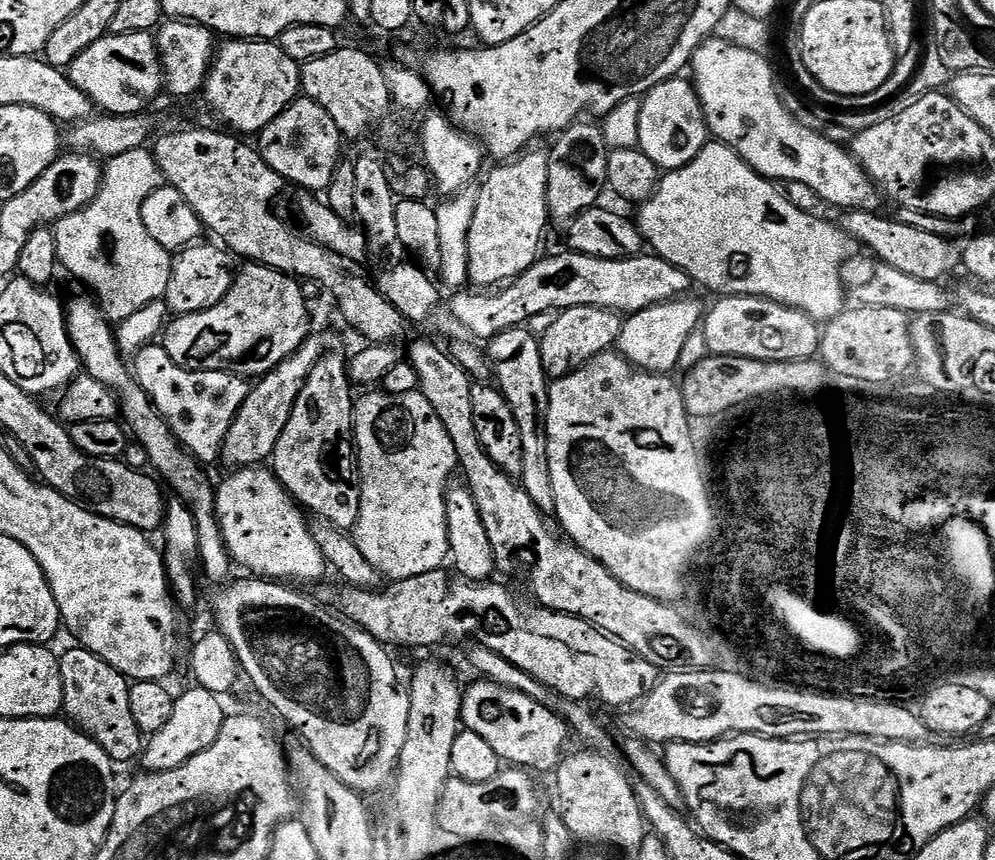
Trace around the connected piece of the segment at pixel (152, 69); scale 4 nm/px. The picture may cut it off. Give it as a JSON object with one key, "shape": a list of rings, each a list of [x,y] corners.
{"shape":[[[135,32],[134,34],[118,34],[103,36],[98,42],[94,42],[94,46],[88,47],[86,50],[82,50],[82,54],[78,54],[78,58],[74,58],[74,62],[66,69],[68,77],[74,82],[74,86],[78,86],[78,90],[82,90],[82,94],[86,94],[92,100],[93,105],[101,113],[110,115],[110,116],[139,116],[145,110],[151,109],[148,108],[156,100],[156,95],[161,95],[162,89],[164,87],[164,71],[160,65],[160,55],[156,49],[156,38],[152,32]]]}

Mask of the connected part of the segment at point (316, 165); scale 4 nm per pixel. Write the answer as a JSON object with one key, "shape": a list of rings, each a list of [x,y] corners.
{"shape":[[[297,98],[292,105],[274,122],[267,124],[258,133],[260,157],[289,185],[297,184],[297,189],[313,194],[323,193],[334,178],[334,170],[340,164],[342,137],[334,118],[318,106],[318,102],[307,98]]]}

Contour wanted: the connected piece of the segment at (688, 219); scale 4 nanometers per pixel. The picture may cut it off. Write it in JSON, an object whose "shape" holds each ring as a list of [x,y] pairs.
{"shape":[[[709,142],[704,149],[696,155],[685,168],[678,168],[661,175],[660,184],[656,188],[656,193],[643,204],[639,205],[638,227],[644,236],[645,245],[655,255],[661,256],[666,262],[682,269],[689,278],[697,285],[709,288],[712,292],[720,292],[721,297],[726,296],[761,296],[767,300],[773,300],[779,304],[784,304],[787,308],[797,308],[799,312],[806,313],[811,320],[817,322],[827,322],[833,320],[839,312],[845,311],[846,293],[844,283],[840,277],[840,271],[844,269],[844,263],[857,255],[858,245],[847,232],[843,232],[839,223],[828,220],[819,220],[816,216],[811,216],[808,212],[803,212],[796,204],[791,204],[777,185],[771,180],[766,180],[759,176],[750,165],[739,156],[732,148],[727,148],[725,144],[719,142]]]}

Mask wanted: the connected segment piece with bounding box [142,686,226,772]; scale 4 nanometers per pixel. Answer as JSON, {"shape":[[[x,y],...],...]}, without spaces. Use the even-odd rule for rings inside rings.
{"shape":[[[189,688],[189,692],[175,697],[174,714],[170,714],[170,722],[166,722],[166,726],[162,726],[162,730],[158,730],[153,736],[147,737],[142,753],[142,764],[145,764],[143,767],[147,771],[174,770],[190,762],[194,754],[202,754],[202,750],[214,746],[214,738],[218,738],[226,719],[226,711],[220,705],[223,704],[221,697],[205,688]]]}

